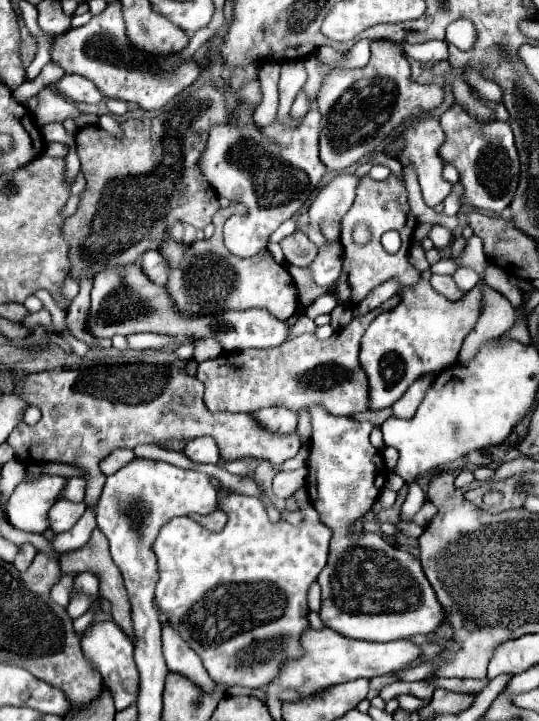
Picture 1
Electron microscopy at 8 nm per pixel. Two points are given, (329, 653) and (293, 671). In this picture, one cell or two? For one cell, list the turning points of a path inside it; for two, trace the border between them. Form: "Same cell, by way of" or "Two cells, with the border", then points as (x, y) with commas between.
Same cell, by way of (311, 655)

